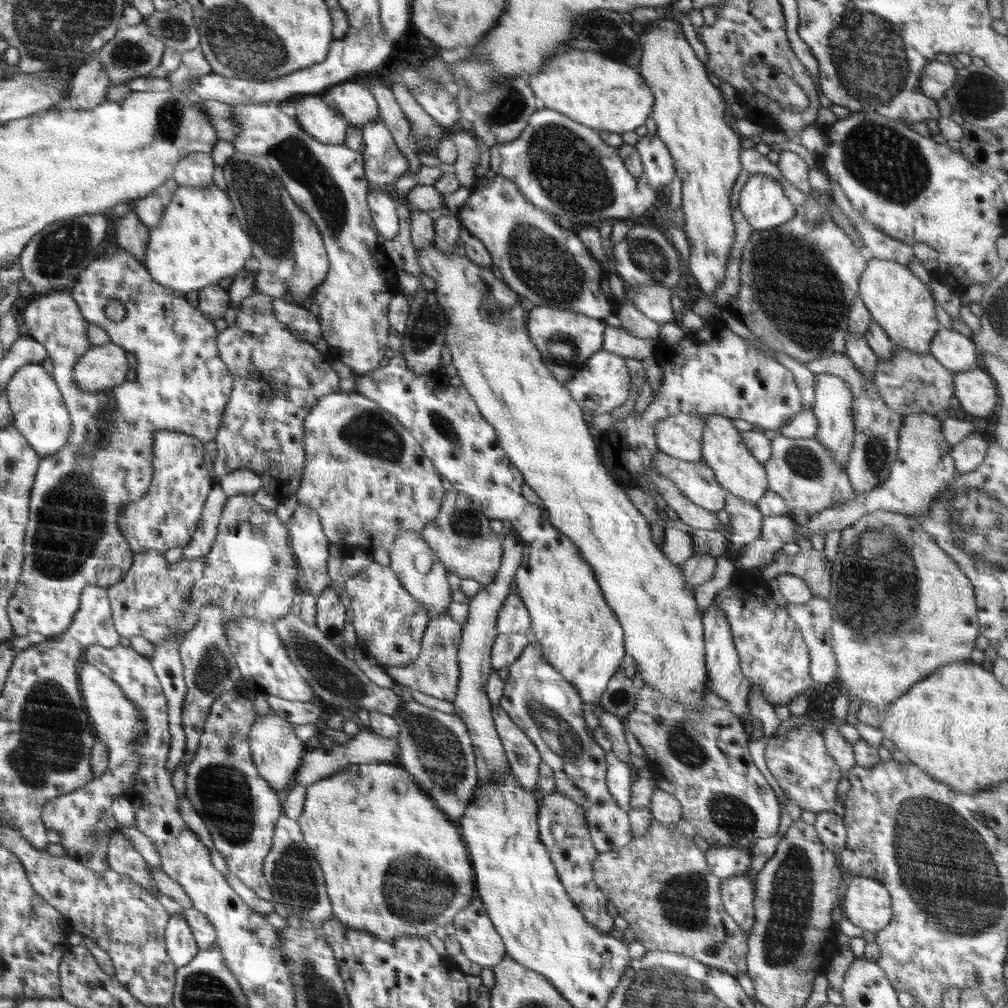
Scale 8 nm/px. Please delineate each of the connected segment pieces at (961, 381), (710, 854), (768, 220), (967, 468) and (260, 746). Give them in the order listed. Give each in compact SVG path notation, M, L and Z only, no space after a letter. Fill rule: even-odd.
M983 367L955 374L953 398L957 398L962 408L974 416L988 416L998 410L997 386Z
M713 845L705 853L710 873L721 882L734 876L741 876L751 870L751 854L738 848Z
M753 174L748 177L748 181L746 181L744 188L740 191L739 208L753 230L766 230L766 228L778 227L788 222L794 216L796 206L786 196L778 180L764 174Z
M976 431L950 450L956 472L972 472L983 464L990 437L988 432ZM982 434L982 436L980 436Z
M274 709L268 714L256 715L248 733L249 747L258 775L270 783L275 791L292 784L292 777L308 745L296 737L290 722L280 717Z

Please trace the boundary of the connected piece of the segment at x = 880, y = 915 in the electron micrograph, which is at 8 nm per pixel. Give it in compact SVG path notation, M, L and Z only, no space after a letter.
M853 876L842 906L844 918L862 930L877 933L892 919L891 896L876 879Z

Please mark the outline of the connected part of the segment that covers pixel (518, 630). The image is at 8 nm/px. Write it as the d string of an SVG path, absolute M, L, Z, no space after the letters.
M511 592L502 604L502 608L498 610L496 630L500 634L520 637L525 632L530 631L530 626L531 618L523 599L518 594Z

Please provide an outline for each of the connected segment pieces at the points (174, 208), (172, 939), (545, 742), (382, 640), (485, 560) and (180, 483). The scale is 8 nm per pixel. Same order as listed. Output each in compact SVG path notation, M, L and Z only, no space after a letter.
M215 183L208 187L179 185L160 224L149 229L144 266L158 284L183 295L218 284L222 278L236 277L245 265L254 265L252 246L252 239L236 218L230 197Z
M184 911L180 914L170 915L165 928L165 945L167 955L176 968L186 966L199 951Z
M529 643L522 654L507 667L508 681L504 682L504 692L499 706L506 711L510 720L532 740L540 751L540 759L552 768L556 791L562 791L568 799L584 809L588 821L588 831L599 854L622 850L631 842L632 829L630 817L624 809L618 807L618 801L612 797L607 787L607 762L603 748L590 734L584 720L584 706L577 690L544 659L538 643Z
M372 561L346 581L345 589L354 616L352 626L359 637L357 645L372 654L378 665L382 668L406 665L418 657L429 623L428 609L410 595L389 566Z
M448 489L443 495L439 514L426 524L421 533L448 572L454 572L462 579L476 580L482 585L489 585L495 579L503 555L502 536L492 531L490 518L467 495Z
M160 430L153 433L154 472L150 487L136 502L121 505L118 528L129 541L136 556L146 550L169 551L184 548L198 528L207 497L214 486L204 464L204 446L200 440L179 431Z

